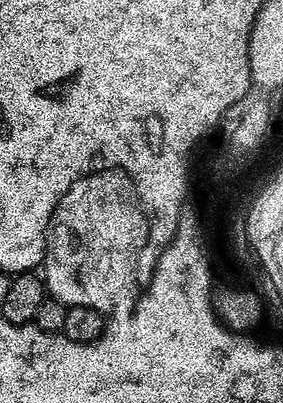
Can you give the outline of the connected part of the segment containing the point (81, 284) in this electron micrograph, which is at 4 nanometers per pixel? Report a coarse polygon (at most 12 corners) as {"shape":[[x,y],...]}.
{"shape":[[99,175],[60,198],[42,280],[108,315],[144,241],[134,195]]}

